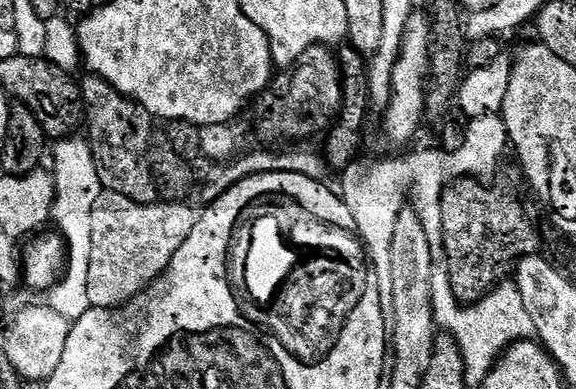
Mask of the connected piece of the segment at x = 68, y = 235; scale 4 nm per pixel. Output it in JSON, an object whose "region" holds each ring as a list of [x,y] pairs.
{"region":[[[79,137],[57,140],[53,146],[54,167],[52,178],[55,185],[54,201],[51,207],[51,220],[66,246],[66,268],[62,278],[52,286],[47,294],[47,306],[55,313],[73,323],[90,311],[88,301],[88,263],[92,253],[92,206],[103,193],[101,172],[94,160],[89,142]]]}

